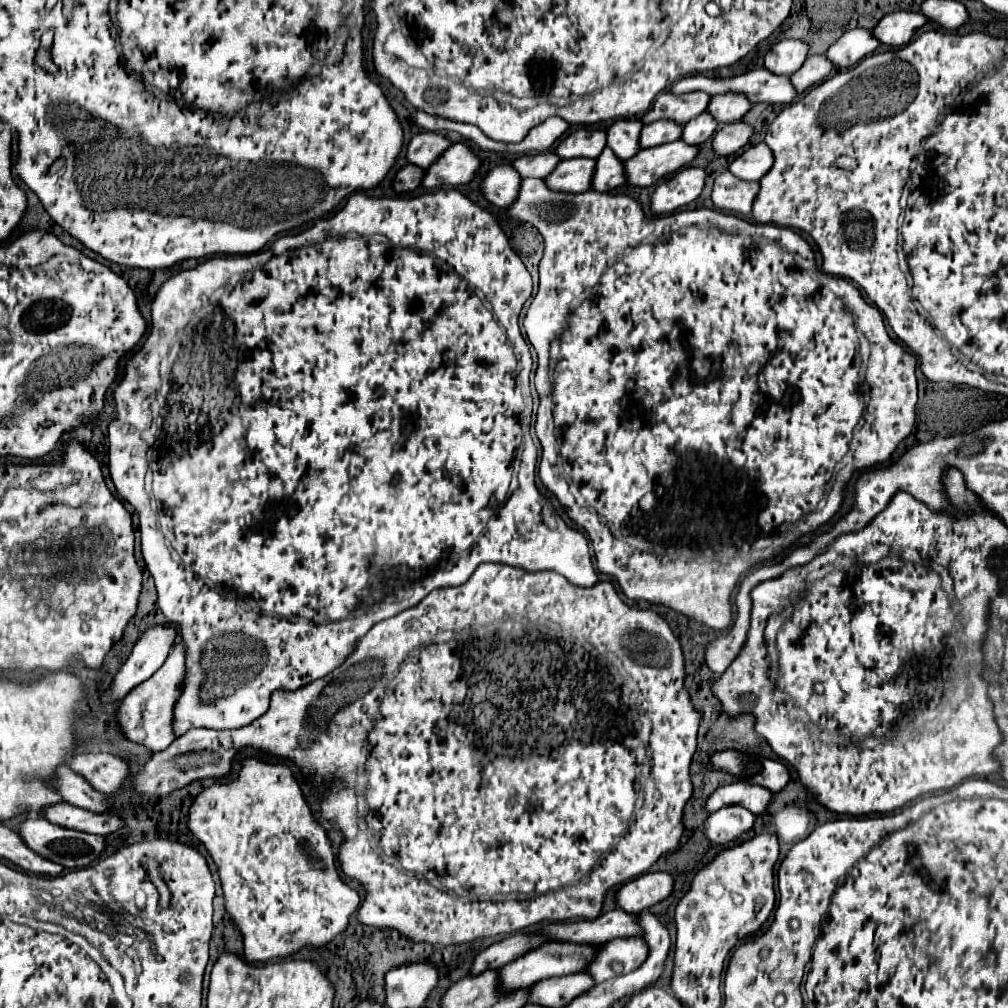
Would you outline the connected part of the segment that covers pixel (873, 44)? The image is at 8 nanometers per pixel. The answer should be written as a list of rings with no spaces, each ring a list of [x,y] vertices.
[[[854,28],[854,30],[844,32],[844,36],[828,48],[826,56],[830,60],[834,60],[834,64],[838,68],[850,68],[858,60],[874,54],[874,50],[878,46],[880,46],[880,40],[874,38],[872,30],[868,30],[868,28]]]

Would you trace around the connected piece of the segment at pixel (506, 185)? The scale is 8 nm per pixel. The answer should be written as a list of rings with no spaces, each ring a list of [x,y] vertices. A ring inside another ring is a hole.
[[[508,164],[508,166],[496,166],[490,170],[490,174],[482,180],[482,192],[488,202],[510,208],[518,198],[518,190],[522,184],[522,176]]]

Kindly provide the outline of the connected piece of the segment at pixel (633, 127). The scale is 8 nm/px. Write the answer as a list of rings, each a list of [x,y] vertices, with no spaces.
[[[616,120],[608,130],[608,146],[618,154],[618,158],[628,160],[640,150],[640,130],[642,120]]]

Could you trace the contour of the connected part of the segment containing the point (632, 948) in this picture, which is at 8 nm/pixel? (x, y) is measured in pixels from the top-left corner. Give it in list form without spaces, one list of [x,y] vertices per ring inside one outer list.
[[[616,938],[602,944],[598,958],[588,966],[588,974],[596,982],[630,974],[648,958],[648,944],[642,938]]]

